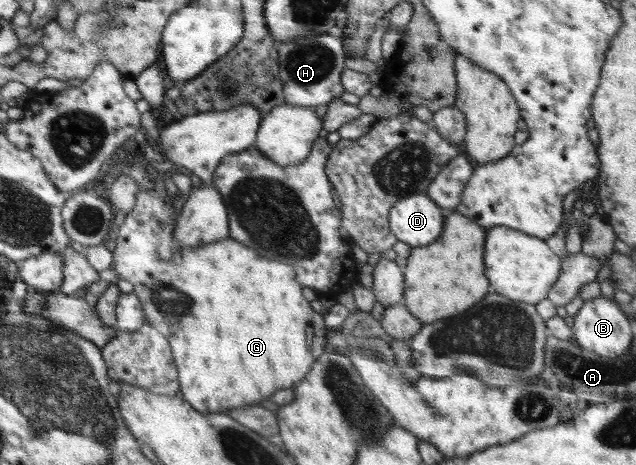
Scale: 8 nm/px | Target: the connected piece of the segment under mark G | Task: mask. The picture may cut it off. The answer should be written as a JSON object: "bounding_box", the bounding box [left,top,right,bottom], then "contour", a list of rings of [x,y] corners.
{"bounding_box":[111,175,326,413],"contour":[[[161,175],[155,180],[156,186],[153,191],[139,191],[132,208],[132,211],[126,215],[124,224],[116,228],[118,237],[116,237],[116,248],[113,252],[114,269],[111,277],[117,279],[126,279],[131,281],[133,292],[137,295],[143,307],[143,312],[147,322],[156,328],[171,344],[172,355],[174,356],[177,367],[177,376],[179,381],[179,391],[182,392],[183,399],[191,404],[196,411],[203,413],[224,413],[235,407],[244,407],[248,405],[259,405],[264,399],[269,399],[272,394],[279,390],[294,388],[310,373],[311,367],[318,361],[324,351],[324,335],[326,327],[322,321],[322,315],[316,313],[310,307],[310,301],[304,299],[300,284],[296,281],[296,268],[288,263],[278,263],[274,259],[262,257],[256,253],[255,249],[250,249],[247,245],[240,243],[234,238],[228,237],[226,240],[212,244],[196,246],[196,248],[180,248],[176,244],[174,231],[176,230],[176,221],[178,215],[174,215],[173,199],[169,199],[165,192],[165,181]]]}

